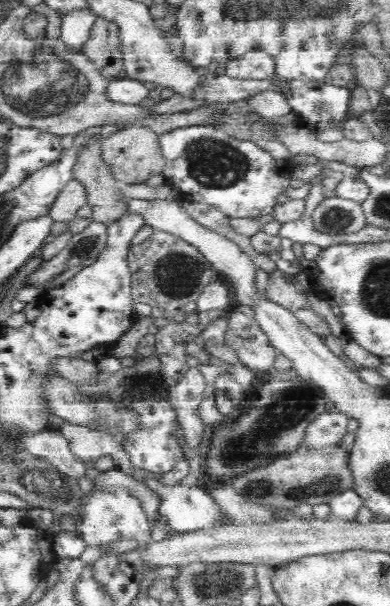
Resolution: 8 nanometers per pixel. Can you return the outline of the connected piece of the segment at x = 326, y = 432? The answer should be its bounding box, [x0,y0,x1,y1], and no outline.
[305,412,349,450]

